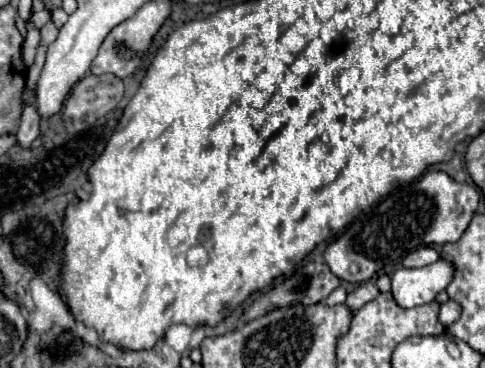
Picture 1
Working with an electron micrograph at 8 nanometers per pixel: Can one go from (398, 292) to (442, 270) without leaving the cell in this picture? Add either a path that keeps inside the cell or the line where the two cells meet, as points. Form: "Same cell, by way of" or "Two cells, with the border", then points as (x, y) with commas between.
Same cell, by way of (420, 285)

